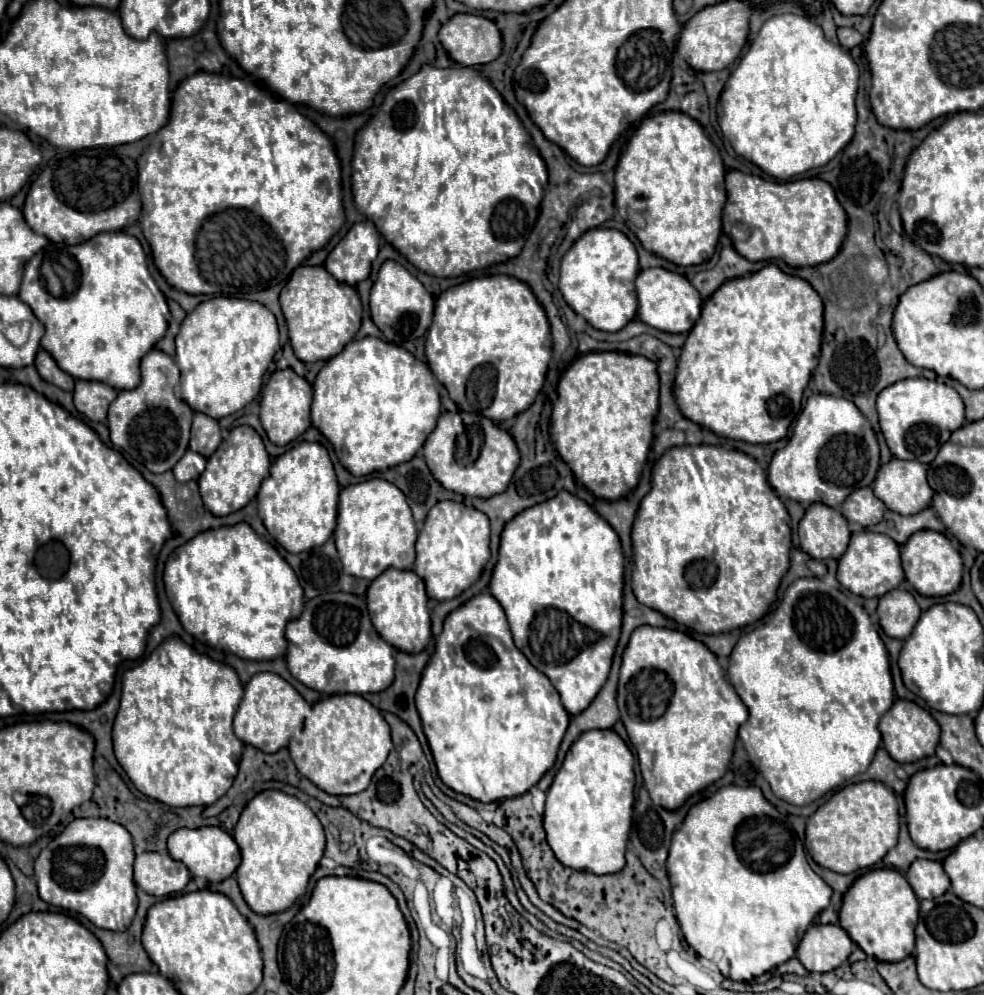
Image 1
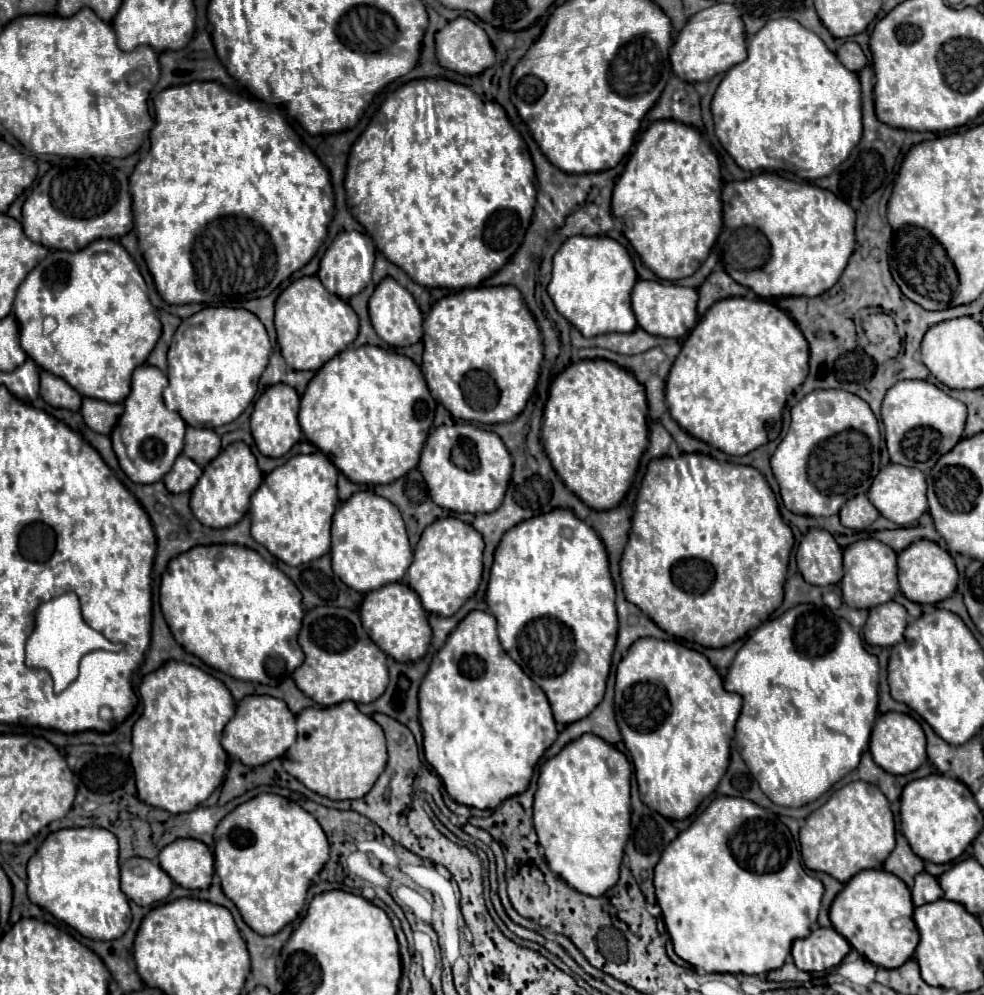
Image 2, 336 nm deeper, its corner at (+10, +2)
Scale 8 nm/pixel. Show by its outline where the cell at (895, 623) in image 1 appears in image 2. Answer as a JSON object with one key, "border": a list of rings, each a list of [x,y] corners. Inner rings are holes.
{"border":[[[894,600],[874,606],[868,614],[868,620],[862,628],[864,640],[870,646],[894,646],[904,638],[908,624],[906,608]]]}

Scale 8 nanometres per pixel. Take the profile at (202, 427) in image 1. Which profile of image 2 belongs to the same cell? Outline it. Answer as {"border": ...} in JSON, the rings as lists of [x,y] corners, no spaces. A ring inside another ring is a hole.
{"border":[[[186,428],[184,454],[192,458],[198,466],[206,466],[220,452],[220,436],[210,428]]]}

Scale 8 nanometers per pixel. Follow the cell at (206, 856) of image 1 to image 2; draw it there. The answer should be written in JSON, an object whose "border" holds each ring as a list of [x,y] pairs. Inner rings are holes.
{"border":[[[178,838],[160,850],[160,866],[182,888],[204,890],[212,882],[214,856],[204,842]]]}

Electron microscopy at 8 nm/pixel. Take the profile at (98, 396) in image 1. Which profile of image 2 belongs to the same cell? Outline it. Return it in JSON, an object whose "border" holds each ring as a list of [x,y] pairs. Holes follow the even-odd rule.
{"border":[[[84,398],[82,408],[80,408],[86,426],[98,434],[110,434],[112,432],[112,426],[116,424],[120,410],[124,410],[122,404],[112,404],[112,402],[94,400],[94,398]]]}

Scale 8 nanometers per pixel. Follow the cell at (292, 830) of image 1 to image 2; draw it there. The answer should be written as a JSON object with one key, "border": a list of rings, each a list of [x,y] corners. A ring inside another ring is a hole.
{"border":[[[258,794],[230,812],[214,832],[216,874],[244,922],[262,936],[276,934],[304,906],[312,878],[328,862],[328,840],[316,818],[278,794]]]}

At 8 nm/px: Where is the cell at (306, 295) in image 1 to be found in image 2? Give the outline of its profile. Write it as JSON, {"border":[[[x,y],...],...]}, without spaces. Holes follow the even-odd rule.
{"border":[[[302,276],[302,278],[294,280],[286,290],[282,290],[282,294],[276,300],[274,326],[276,326],[280,352],[292,370],[318,370],[318,368],[322,368],[332,356],[346,350],[354,342],[354,338],[358,336],[358,316],[352,310],[352,306],[348,302],[344,302],[342,298],[338,298],[336,294],[330,294],[316,276]]]}

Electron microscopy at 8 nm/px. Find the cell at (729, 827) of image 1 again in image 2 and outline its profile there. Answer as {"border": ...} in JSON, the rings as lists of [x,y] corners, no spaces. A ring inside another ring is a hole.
{"border":[[[718,796],[710,802],[710,806],[690,824],[690,828],[686,832],[680,832],[676,840],[672,840],[666,850],[662,852],[662,858],[658,862],[658,866],[654,868],[654,886],[656,886],[656,900],[662,908],[662,918],[666,924],[666,930],[672,938],[674,944],[674,952],[686,960],[692,966],[700,966],[706,972],[730,972],[730,974],[762,974],[762,972],[770,972],[776,970],[784,964],[784,960],[790,954],[790,946],[794,942],[794,938],[806,938],[810,934],[810,926],[816,922],[818,918],[818,910],[820,910],[820,902],[822,902],[822,894],[824,894],[824,886],[820,880],[808,876],[804,872],[804,868],[800,866],[800,854],[796,850],[794,838],[792,834],[786,834],[786,830],[780,830],[780,822],[778,824],[768,824],[770,820],[770,812],[746,798],[732,798],[732,796]]]}

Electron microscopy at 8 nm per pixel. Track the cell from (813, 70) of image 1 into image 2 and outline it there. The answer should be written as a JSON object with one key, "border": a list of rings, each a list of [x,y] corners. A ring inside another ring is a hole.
{"border":[[[792,18],[768,20],[756,32],[746,60],[726,72],[710,102],[716,136],[742,170],[776,170],[802,180],[828,176],[848,158],[862,134],[860,106],[858,74],[846,70],[812,30]]]}

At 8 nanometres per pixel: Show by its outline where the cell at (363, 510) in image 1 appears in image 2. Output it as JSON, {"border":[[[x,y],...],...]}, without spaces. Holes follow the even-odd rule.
{"border":[[[360,490],[352,494],[346,502],[340,504],[340,508],[334,514],[330,554],[332,554],[334,574],[352,590],[366,594],[370,590],[386,586],[388,582],[400,582],[412,562],[412,546],[408,542],[408,534],[406,534],[406,526],[400,516],[400,510],[386,498],[374,494],[372,490]]]}

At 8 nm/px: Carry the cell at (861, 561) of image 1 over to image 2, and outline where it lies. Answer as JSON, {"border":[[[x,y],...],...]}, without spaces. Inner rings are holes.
{"border":[[[874,538],[858,540],[844,548],[844,578],[840,582],[842,600],[850,608],[872,608],[884,604],[894,598],[898,592],[898,578],[896,578],[896,552]]]}

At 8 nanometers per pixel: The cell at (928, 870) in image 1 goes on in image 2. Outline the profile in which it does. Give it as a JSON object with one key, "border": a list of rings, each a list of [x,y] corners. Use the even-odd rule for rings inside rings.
{"border":[[[920,872],[914,876],[914,886],[912,886],[912,902],[914,906],[922,906],[924,902],[934,902],[942,896],[942,888],[938,884],[938,880],[928,874],[928,872]]]}

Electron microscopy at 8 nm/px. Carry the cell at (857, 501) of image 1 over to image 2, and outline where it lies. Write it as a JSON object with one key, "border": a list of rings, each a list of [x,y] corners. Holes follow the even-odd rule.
{"border":[[[858,494],[856,498],[850,498],[840,508],[840,522],[846,528],[852,528],[852,530],[868,528],[878,516],[880,516],[880,512],[870,504],[870,500],[864,494]]]}

